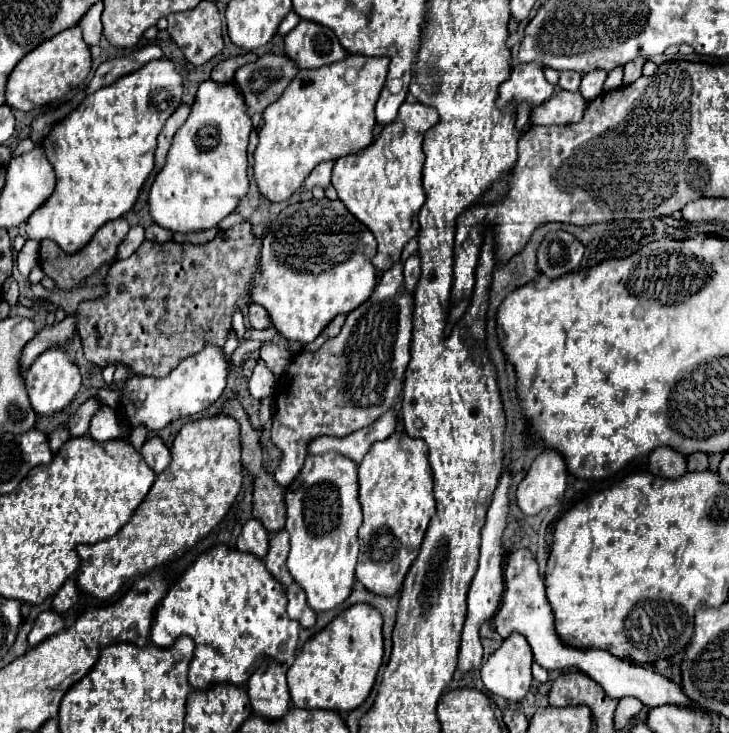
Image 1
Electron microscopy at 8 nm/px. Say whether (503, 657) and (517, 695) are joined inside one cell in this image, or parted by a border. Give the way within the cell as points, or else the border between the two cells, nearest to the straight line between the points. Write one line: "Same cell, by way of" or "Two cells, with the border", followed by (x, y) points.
Same cell, by way of (503, 674), (510, 693)

